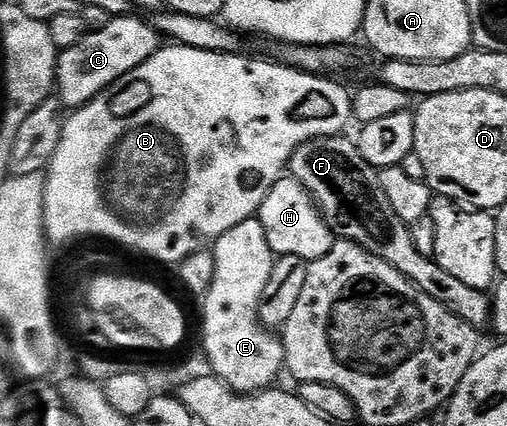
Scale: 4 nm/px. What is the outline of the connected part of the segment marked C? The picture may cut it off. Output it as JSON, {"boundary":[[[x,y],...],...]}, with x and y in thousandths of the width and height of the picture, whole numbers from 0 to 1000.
{"boundary":[[[227,38],[207,66],[178,73],[160,103],[122,120],[108,171],[108,211],[126,251],[154,254],[176,244],[203,211],[239,188],[262,160],[286,150],[318,113],[318,82],[296,49],[282,52],[268,38]]]}

